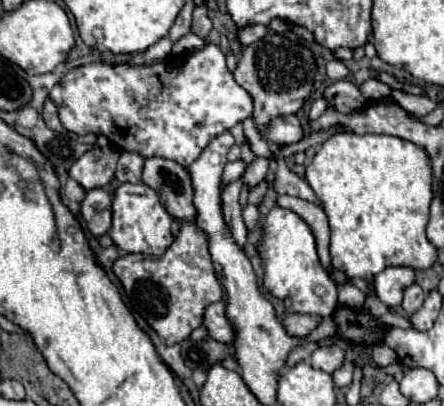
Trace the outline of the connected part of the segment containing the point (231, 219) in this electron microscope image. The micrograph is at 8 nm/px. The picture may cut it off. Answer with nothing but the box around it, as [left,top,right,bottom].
[222,179,248,249]

